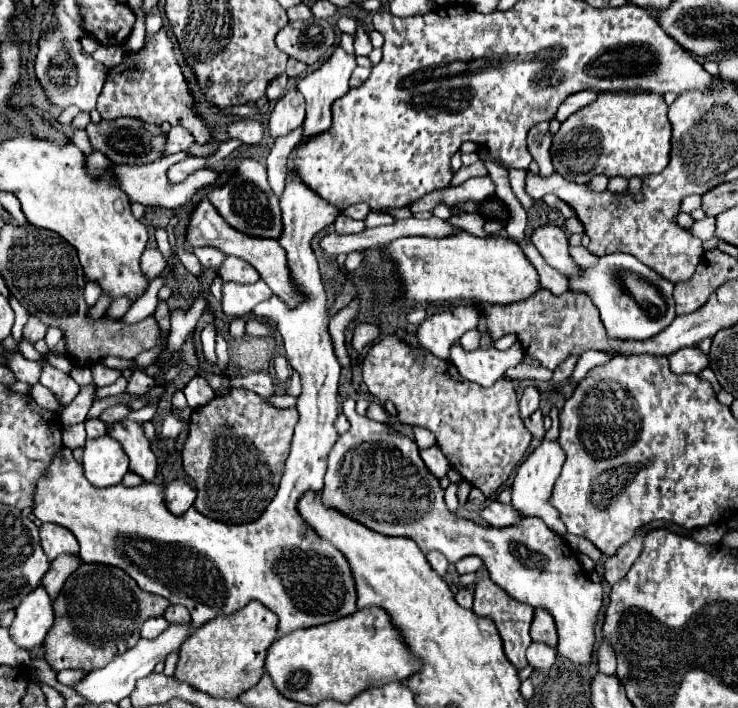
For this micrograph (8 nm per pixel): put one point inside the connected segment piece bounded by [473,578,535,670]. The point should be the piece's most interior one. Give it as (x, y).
(513, 619)

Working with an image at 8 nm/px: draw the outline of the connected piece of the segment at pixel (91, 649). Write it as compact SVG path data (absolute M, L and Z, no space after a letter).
M83 562L65 582L53 602L55 624L43 642L45 660L53 670L83 670L91 672L109 664L115 656L131 650L139 642L139 632L149 618L163 616L169 606L167 598L143 592L137 582L121 568L107 564Z

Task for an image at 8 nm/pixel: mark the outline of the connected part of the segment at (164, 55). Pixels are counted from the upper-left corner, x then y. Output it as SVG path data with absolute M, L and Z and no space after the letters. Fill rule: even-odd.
M161 28L153 38L145 40L145 46L139 52L125 56L119 66L109 70L107 82L97 102L97 110L103 120L133 116L151 124L161 124L161 122L169 122L171 126L179 124L187 128L199 144L205 144L213 134L189 110L191 104L193 104L193 98L187 90L181 68L173 56L173 42L167 36L167 32Z

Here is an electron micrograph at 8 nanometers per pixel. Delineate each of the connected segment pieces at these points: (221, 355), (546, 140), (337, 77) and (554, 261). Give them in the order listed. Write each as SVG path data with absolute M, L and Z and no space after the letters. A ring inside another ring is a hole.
M217 334L216 336L216 355L217 355L217 366L220 369L225 369L229 363L229 354L227 342L221 334Z
M549 122L533 126L531 132L527 134L529 152L541 168L539 174L545 174L545 176L551 176L555 172L555 168L551 164L551 140L553 140L553 134L549 132Z
M341 44L335 46L335 52L329 56L329 60L325 60L315 72L307 74L303 80L297 82L299 92L305 96L307 102L307 118L305 118L305 134L303 138L309 138L313 134L325 132L331 126L331 104L339 98L345 96L349 90L349 76L355 70L357 62L355 62L355 54L349 54L341 48Z
M553 224L537 228L531 236L531 242L541 252L545 262L563 276L575 276L575 272L579 272L579 266L575 264L575 260L571 260L569 240L563 228Z

